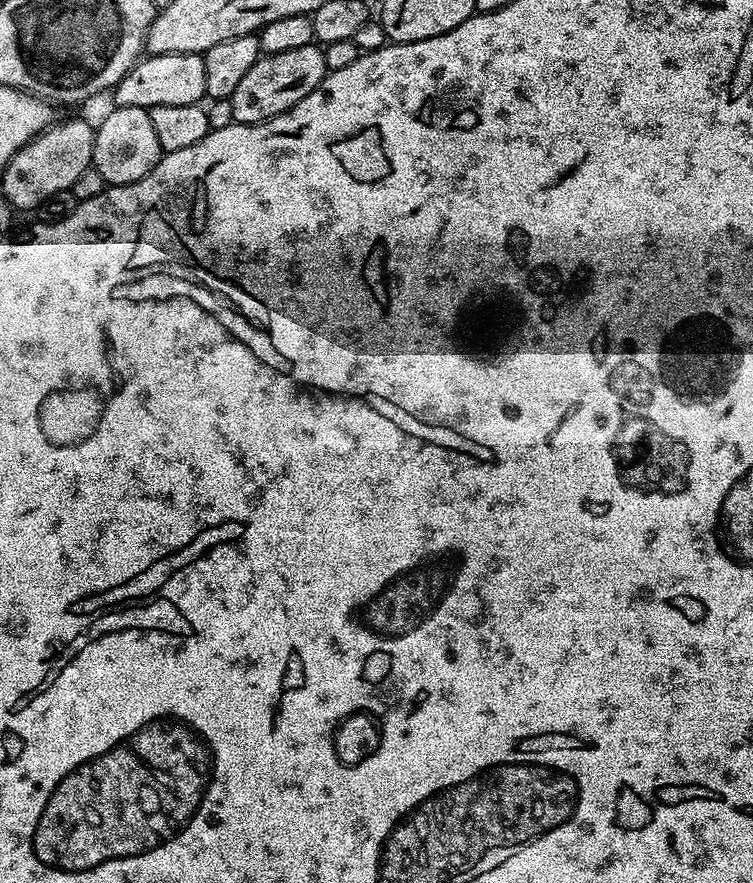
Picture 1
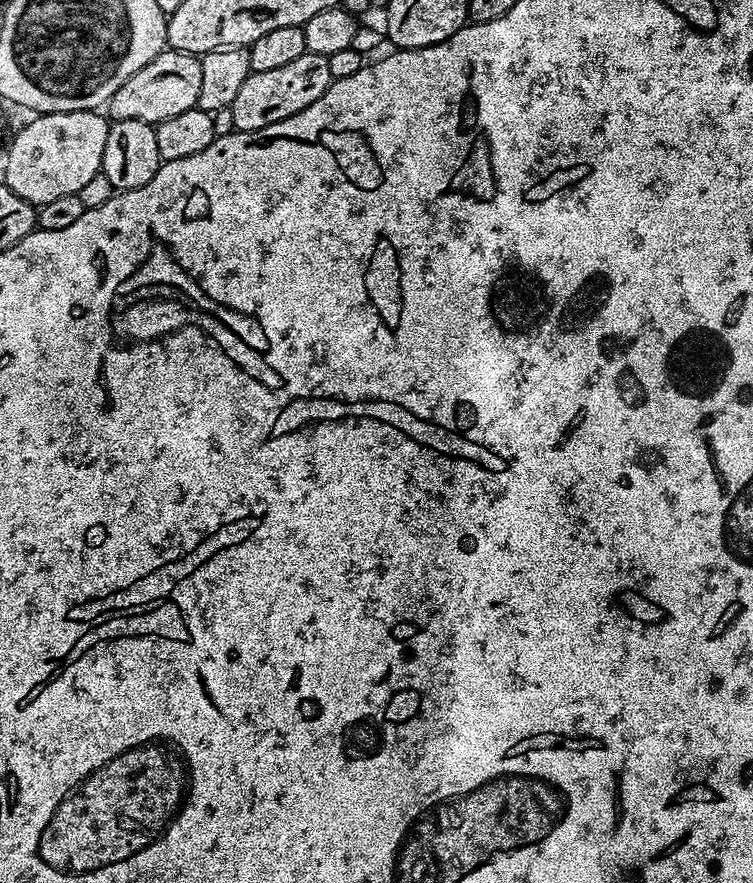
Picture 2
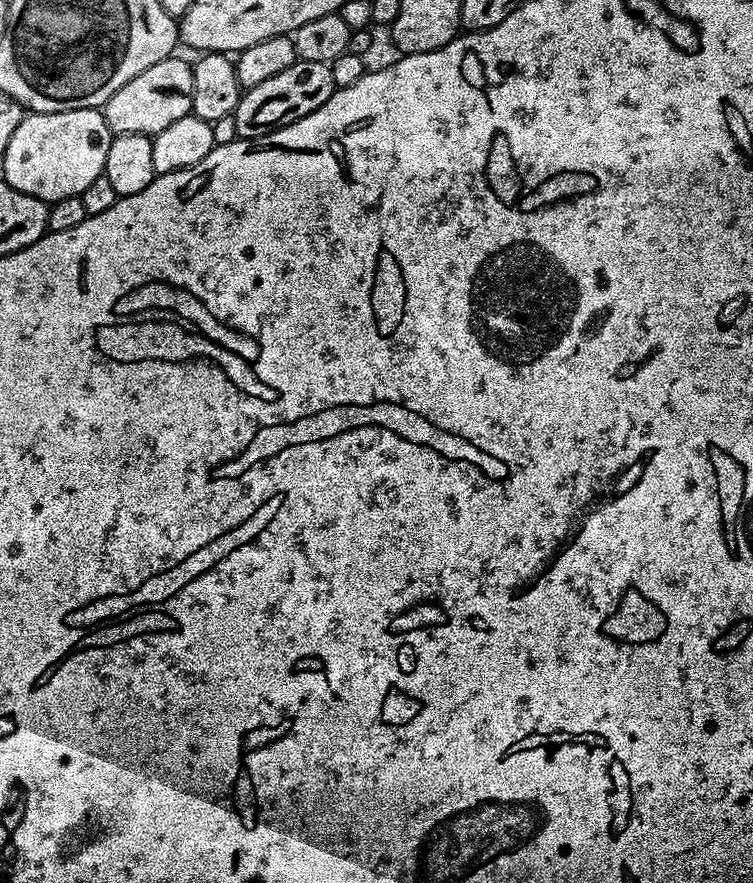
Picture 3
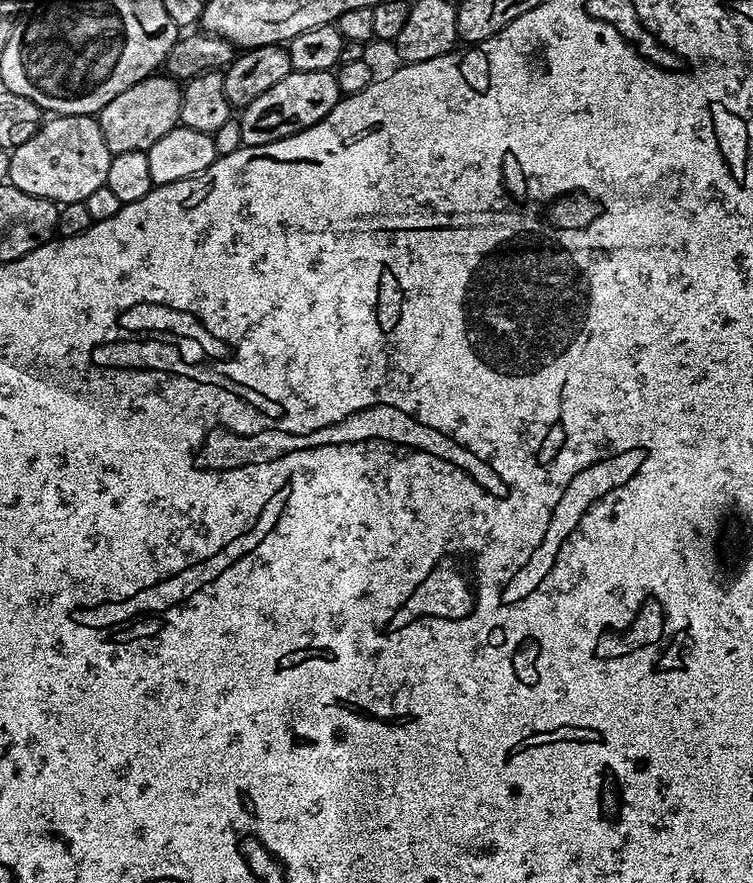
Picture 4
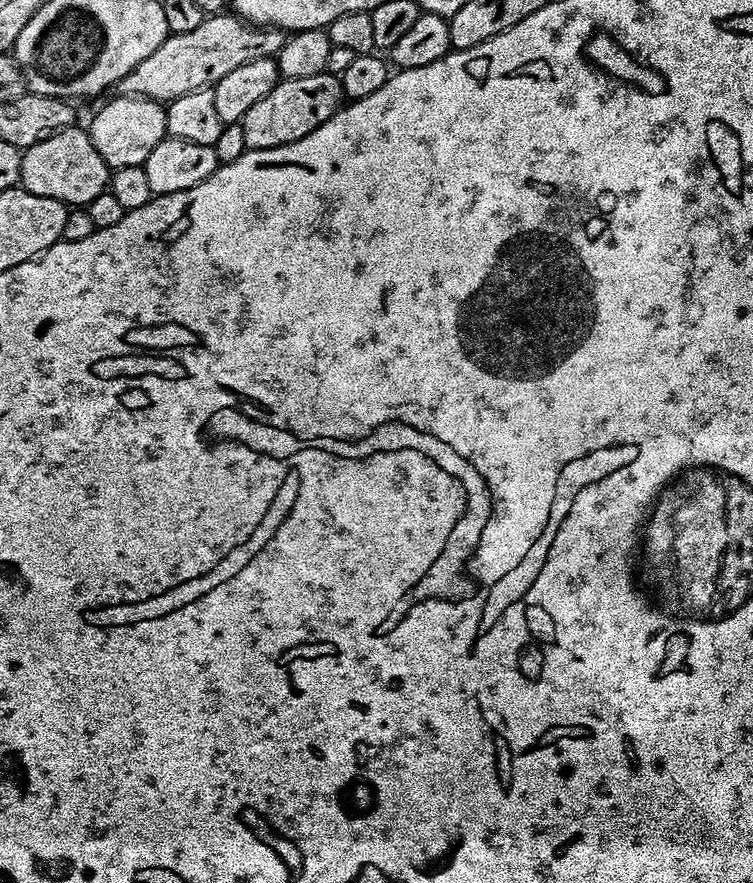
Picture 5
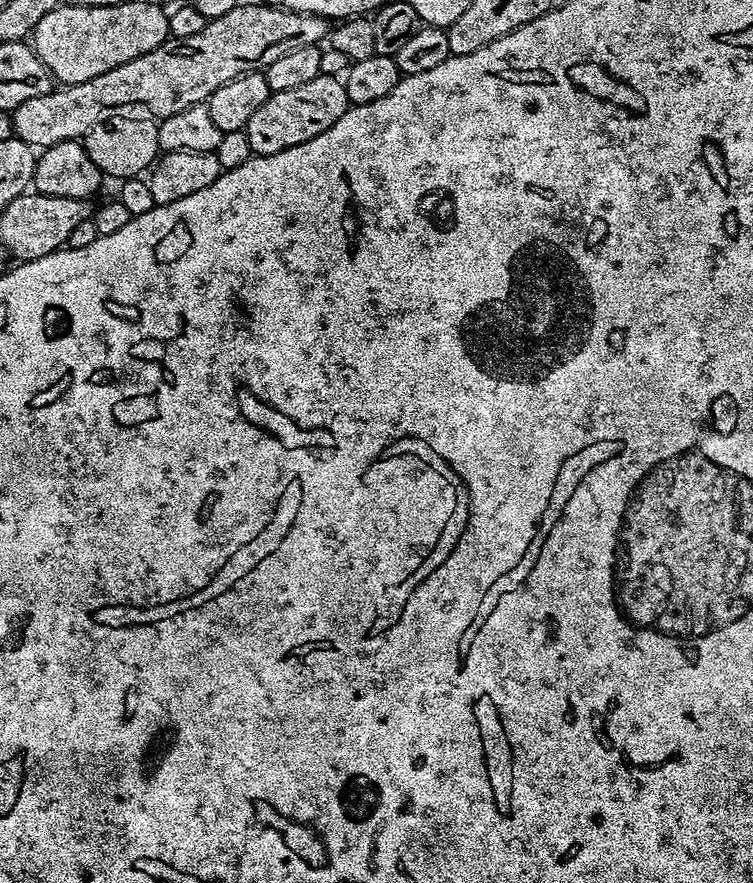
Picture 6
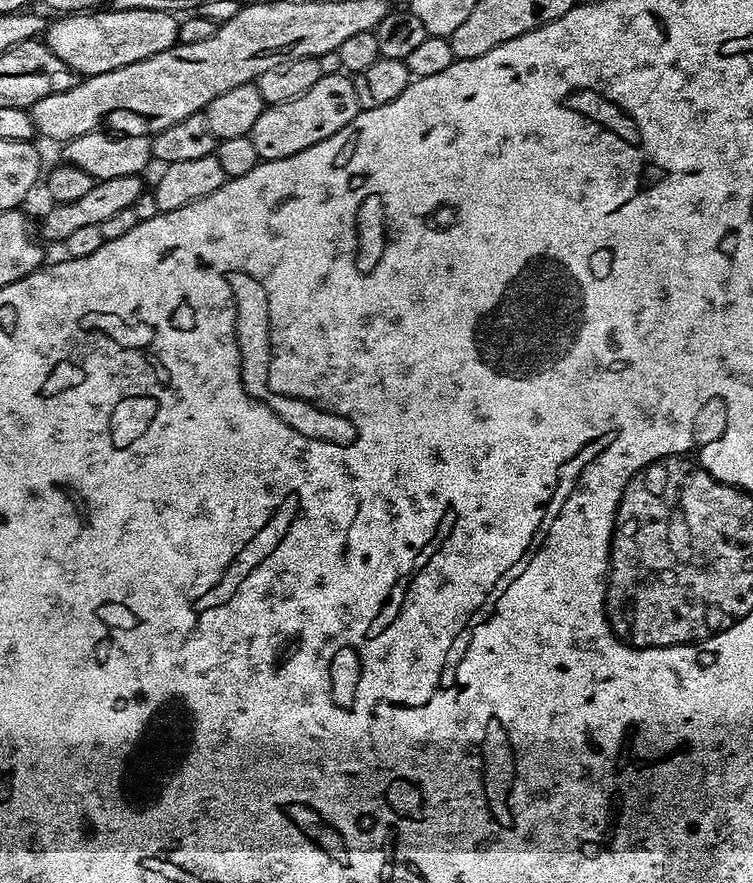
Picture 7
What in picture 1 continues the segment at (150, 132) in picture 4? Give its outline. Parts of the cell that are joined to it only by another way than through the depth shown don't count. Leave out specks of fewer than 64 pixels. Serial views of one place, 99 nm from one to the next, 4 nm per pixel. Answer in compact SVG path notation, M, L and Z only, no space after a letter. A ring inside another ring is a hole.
M179 52L161 56L145 55L111 89L112 104L117 108L138 106L190 106L199 104L206 96L206 70L204 58L199 52Z

